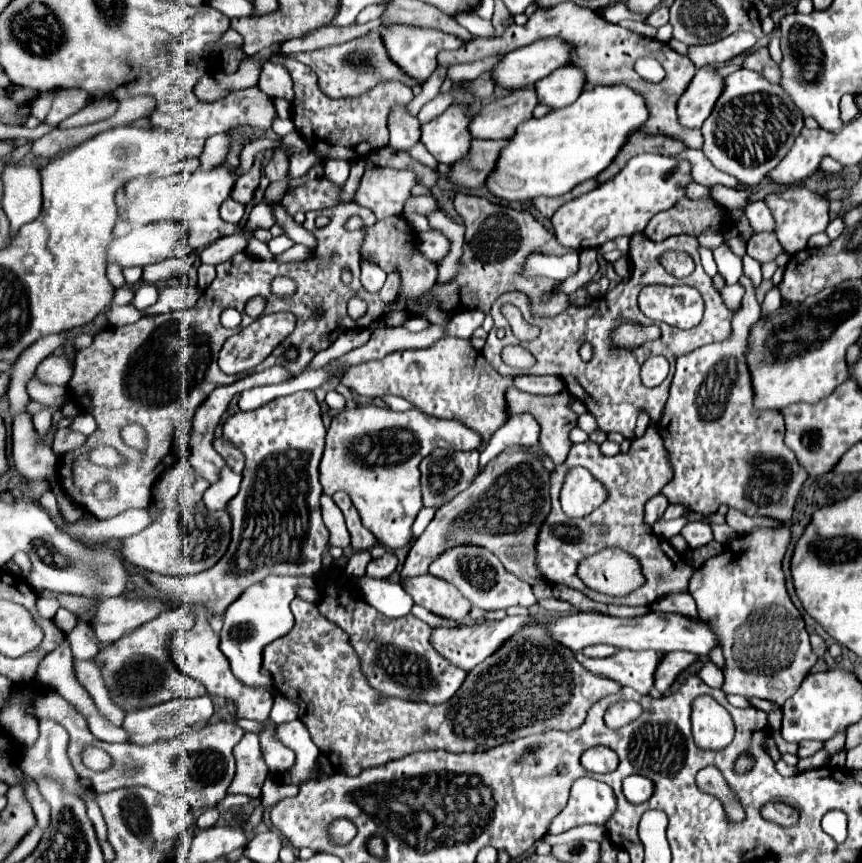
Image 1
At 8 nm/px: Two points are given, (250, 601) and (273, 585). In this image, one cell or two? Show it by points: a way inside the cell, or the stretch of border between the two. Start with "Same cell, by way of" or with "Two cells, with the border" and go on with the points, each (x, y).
Same cell, by way of (263, 593)

